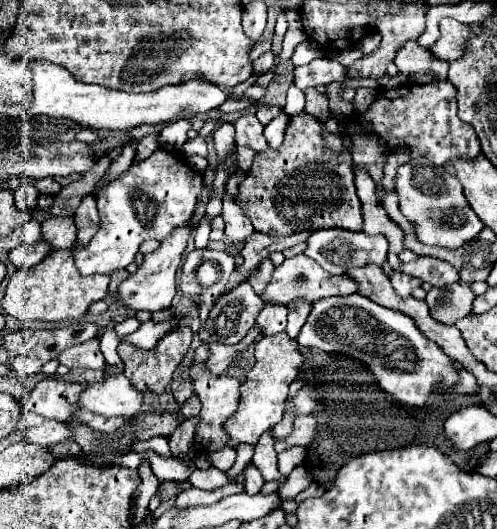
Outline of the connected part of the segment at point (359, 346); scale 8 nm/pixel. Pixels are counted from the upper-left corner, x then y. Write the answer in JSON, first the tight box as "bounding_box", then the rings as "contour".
{"bounding_box":[296,294,458,406],"contour":[[[360,294],[332,296],[314,302],[296,340],[302,346],[324,352],[340,352],[364,362],[374,374],[378,386],[402,404],[424,406],[426,396],[434,390],[434,386],[442,384],[444,390],[452,390],[458,382],[458,372],[454,370],[452,360],[438,348],[436,342],[430,342],[418,326],[414,326],[410,316],[382,308]]]}

